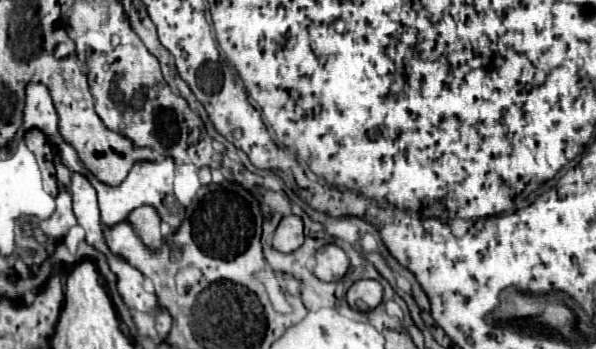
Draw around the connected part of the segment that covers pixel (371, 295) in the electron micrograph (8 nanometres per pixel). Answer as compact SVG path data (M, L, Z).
M359 280L347 290L347 302L353 310L373 310L381 300L383 300L383 286L377 280Z

